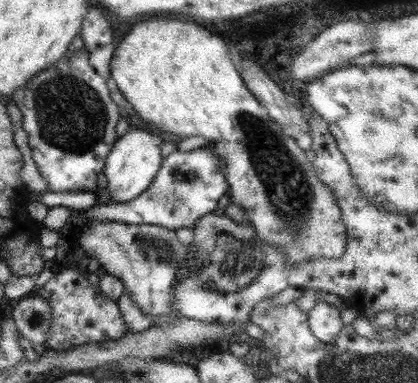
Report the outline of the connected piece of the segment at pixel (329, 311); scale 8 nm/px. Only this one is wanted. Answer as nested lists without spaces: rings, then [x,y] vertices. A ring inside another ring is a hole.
[[[335,302],[317,304],[308,312],[308,325],[316,339],[323,343],[334,343],[342,334],[344,325]]]

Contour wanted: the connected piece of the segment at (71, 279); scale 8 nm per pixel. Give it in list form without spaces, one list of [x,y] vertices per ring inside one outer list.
[[[64,265],[64,268],[42,285],[38,295],[42,296],[50,304],[50,314],[52,314],[52,325],[46,331],[47,348],[53,352],[65,352],[74,349],[82,344],[88,344],[96,341],[118,340],[126,335],[126,323],[122,319],[122,313],[117,301],[106,297],[98,284],[90,284],[87,274],[82,275],[80,269],[71,265]]]

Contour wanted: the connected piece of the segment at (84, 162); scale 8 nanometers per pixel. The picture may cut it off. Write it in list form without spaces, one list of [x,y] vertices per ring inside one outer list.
[[[86,47],[78,49],[72,53],[72,57],[66,57],[68,53],[56,63],[48,65],[45,70],[42,70],[37,76],[34,76],[21,90],[17,90],[13,94],[11,100],[17,105],[17,108],[21,111],[22,119],[21,125],[28,133],[28,145],[32,150],[32,159],[36,163],[36,166],[42,175],[42,178],[48,182],[48,191],[50,192],[96,192],[98,191],[98,174],[103,171],[106,164],[106,158],[108,154],[112,151],[113,145],[117,140],[116,135],[116,125],[121,118],[121,111],[116,102],[111,100],[111,92],[107,86],[107,81],[96,73],[96,70],[90,65],[90,53]]]

